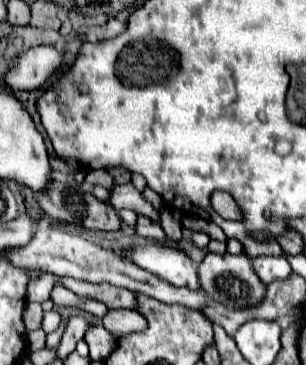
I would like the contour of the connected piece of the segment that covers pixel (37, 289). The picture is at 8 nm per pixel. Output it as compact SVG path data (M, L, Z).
M46 274L46 276L40 276L40 278L34 280L34 282L28 282L28 288L26 288L26 292L28 292L28 294L26 294L28 300L42 304L44 300L48 300L50 290L52 290L54 284L56 284L54 274Z

